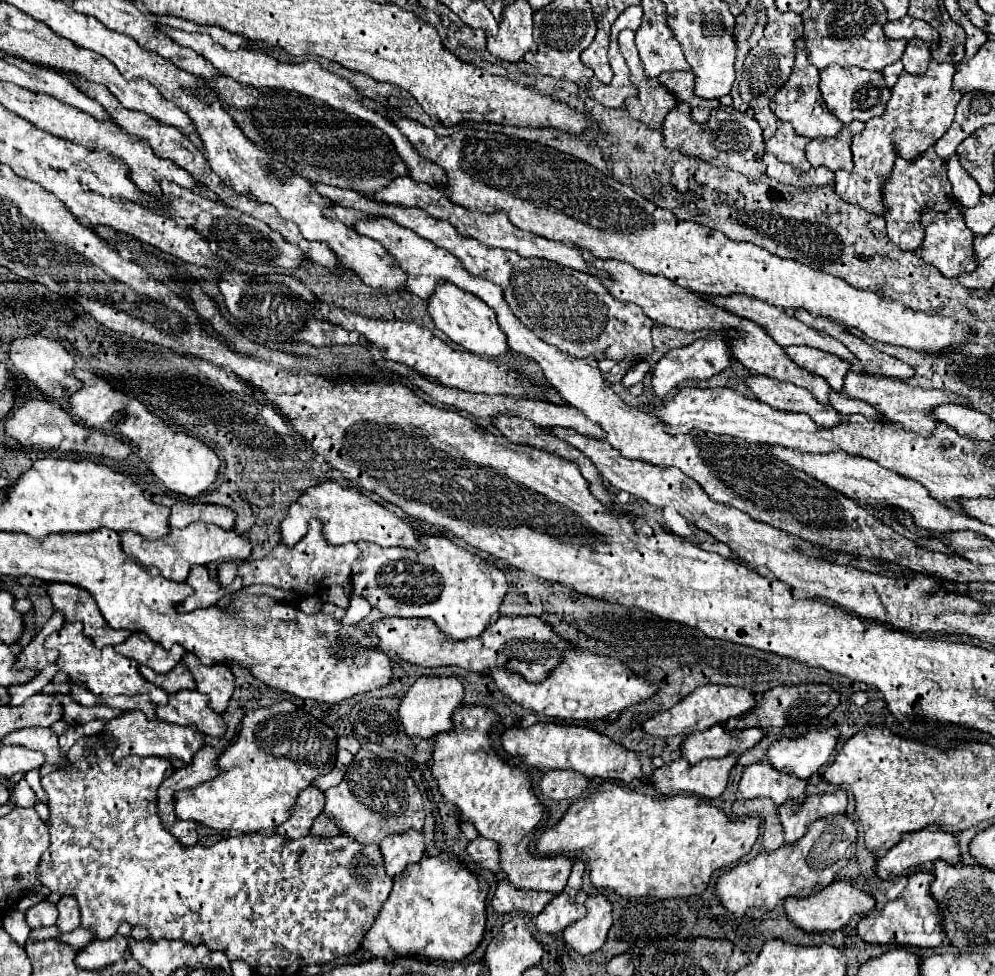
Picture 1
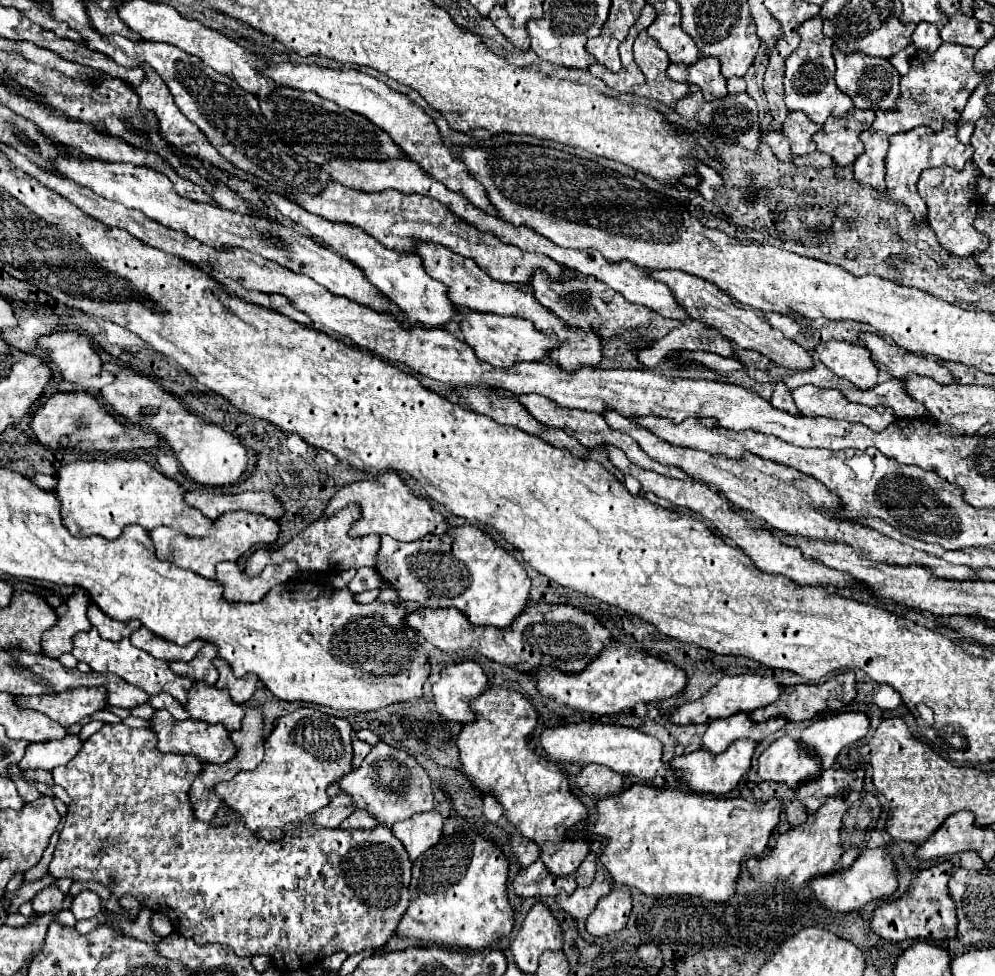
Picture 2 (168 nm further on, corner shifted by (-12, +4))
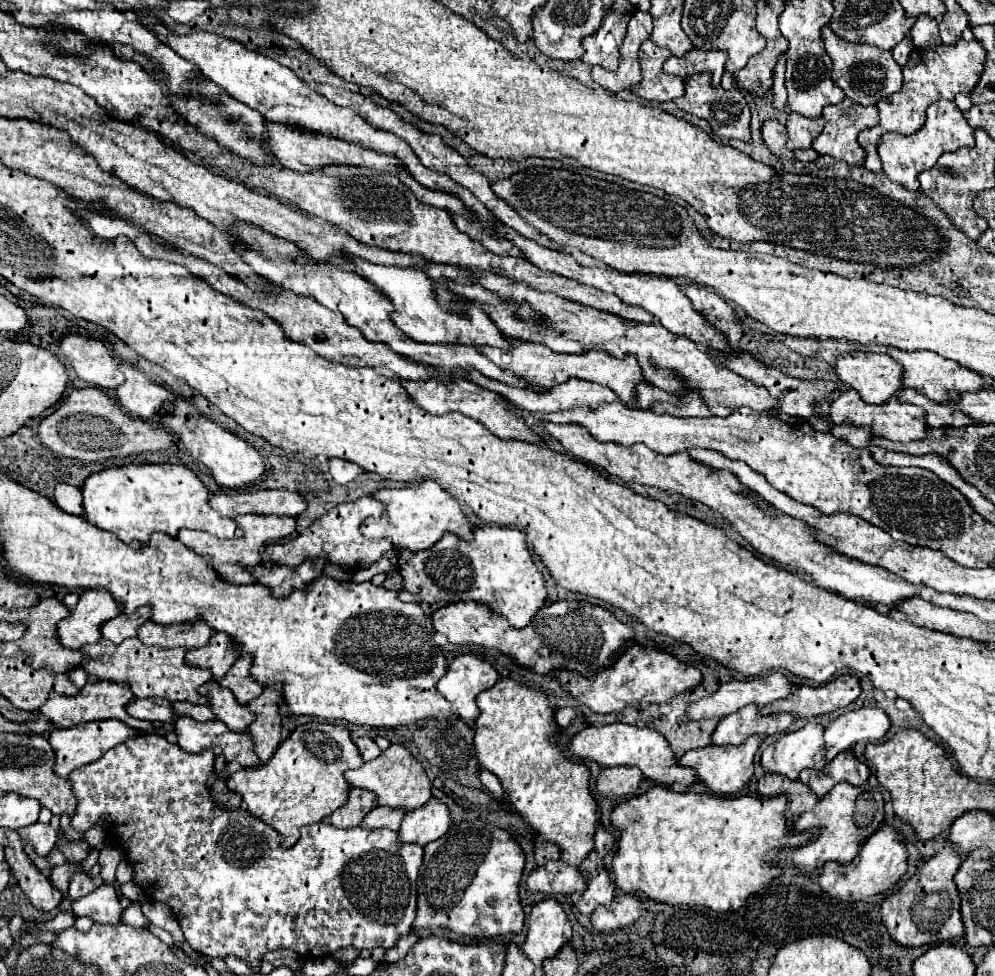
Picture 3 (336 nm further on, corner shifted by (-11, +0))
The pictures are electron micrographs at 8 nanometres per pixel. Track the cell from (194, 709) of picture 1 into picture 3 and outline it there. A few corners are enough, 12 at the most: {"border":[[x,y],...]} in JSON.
{"border":[[218,682],[200,692],[232,732],[246,732],[256,720],[234,694]]}

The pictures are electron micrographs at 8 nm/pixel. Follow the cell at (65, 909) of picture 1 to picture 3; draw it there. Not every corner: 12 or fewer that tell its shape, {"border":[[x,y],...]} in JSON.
{"border":[[112,884],[72,902],[76,916],[118,924],[122,904]]}

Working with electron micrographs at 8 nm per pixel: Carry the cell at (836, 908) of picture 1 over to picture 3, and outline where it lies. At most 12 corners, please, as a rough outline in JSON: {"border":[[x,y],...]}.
{"border":[[882,826],[848,864],[827,862],[820,886],[866,900],[906,874],[900,834]]}

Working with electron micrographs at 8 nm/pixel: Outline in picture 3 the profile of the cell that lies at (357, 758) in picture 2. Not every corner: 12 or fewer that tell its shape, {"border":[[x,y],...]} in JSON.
{"border":[[368,736],[358,738],[356,746],[366,762],[380,756],[380,748]]}

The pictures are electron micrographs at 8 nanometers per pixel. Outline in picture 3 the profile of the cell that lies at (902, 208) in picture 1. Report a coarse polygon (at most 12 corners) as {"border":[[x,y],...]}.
{"border":[[954,102],[928,106],[910,136],[884,134],[884,174],[908,190],[940,154],[974,146],[972,126]]}

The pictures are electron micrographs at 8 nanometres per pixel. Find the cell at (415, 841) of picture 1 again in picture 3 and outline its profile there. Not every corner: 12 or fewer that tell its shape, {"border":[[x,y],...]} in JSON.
{"border":[[432,796],[406,814],[398,834],[426,846],[444,836],[448,806]]}

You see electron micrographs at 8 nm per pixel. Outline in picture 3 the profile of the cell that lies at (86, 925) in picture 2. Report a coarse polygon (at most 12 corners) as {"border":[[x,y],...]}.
{"border":[[132,902],[122,916],[124,924],[144,928],[146,916],[140,912],[140,902]]}

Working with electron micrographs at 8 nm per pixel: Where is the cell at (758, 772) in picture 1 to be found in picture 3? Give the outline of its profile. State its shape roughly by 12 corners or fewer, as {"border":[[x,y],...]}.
{"border":[[822,724],[780,736],[764,770],[798,778],[826,764]]}

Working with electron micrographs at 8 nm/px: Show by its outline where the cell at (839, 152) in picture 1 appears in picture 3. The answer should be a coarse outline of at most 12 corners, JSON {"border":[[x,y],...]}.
{"border":[[844,98],[822,112],[818,154],[864,164],[856,142],[878,124],[876,106]]}

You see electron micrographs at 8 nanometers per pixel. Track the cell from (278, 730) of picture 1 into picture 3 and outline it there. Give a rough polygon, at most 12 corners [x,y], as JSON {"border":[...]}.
{"border":[[308,722],[228,788],[286,846],[348,800],[364,760],[342,724]]}

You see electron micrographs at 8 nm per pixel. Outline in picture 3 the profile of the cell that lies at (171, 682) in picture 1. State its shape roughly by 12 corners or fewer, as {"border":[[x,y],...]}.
{"border":[[214,632],[206,646],[186,652],[190,666],[220,680],[238,660],[230,636]]}

